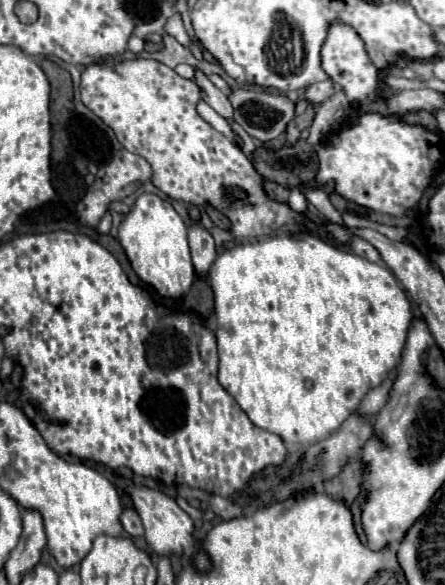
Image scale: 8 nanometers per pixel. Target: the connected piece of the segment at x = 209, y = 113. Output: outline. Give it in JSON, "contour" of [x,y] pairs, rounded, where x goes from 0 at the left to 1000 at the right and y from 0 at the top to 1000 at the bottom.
{"contour":[[[452,174],[447,181],[443,181],[443,188],[447,188],[447,195],[483,219],[483,222],[492,222],[492,226],[501,226],[510,236],[528,236],[528,226],[519,222],[519,215],[515,215],[515,209],[501,202],[501,198],[492,198],[479,185],[470,185],[461,174]]]}

